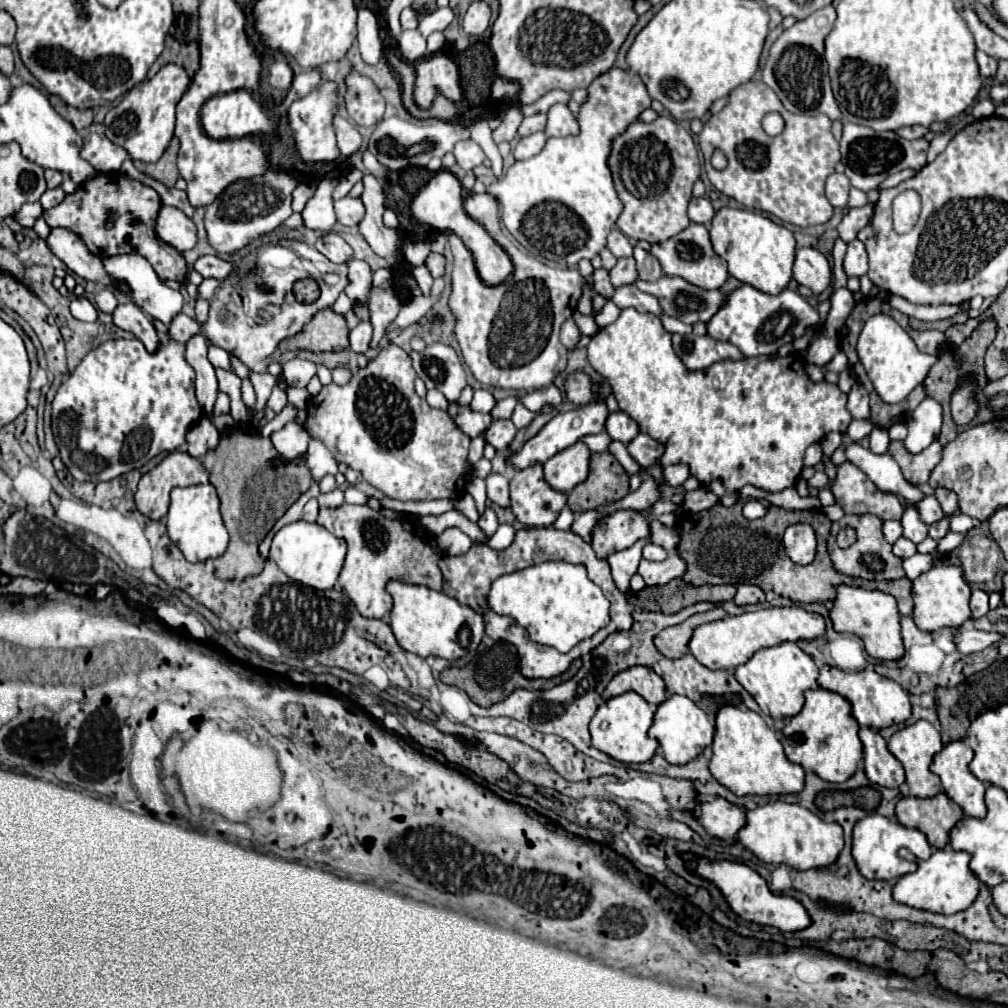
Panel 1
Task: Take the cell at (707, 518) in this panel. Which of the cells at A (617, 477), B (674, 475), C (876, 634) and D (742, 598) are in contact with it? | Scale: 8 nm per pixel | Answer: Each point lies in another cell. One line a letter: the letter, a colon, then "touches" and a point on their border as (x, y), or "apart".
A: apart
B: apart
C: touches (868, 589)
D: touches (752, 584)

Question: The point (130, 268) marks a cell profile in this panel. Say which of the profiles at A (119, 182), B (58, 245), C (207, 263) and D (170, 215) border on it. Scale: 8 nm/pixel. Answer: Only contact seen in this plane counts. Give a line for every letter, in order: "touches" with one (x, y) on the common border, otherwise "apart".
A: touches (141, 256)
B: touches (106, 272)
C: apart
D: apart

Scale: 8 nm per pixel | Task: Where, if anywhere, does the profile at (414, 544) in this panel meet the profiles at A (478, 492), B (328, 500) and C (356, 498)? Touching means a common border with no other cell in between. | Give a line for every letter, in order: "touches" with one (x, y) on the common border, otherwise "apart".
A: apart
B: touches (331, 507)
C: touches (355, 504)

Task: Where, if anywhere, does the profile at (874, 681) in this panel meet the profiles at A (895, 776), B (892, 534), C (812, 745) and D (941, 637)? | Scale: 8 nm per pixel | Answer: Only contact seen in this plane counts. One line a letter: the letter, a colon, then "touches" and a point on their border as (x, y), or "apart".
A: touches (869, 727)
B: apart
C: touches (843, 698)
D: apart

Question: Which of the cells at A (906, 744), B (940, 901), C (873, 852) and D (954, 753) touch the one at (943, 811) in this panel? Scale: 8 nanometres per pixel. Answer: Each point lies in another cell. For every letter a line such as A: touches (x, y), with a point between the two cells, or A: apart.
A: touches (927, 797)
B: touches (941, 848)
C: touches (917, 830)
D: touches (954, 802)

